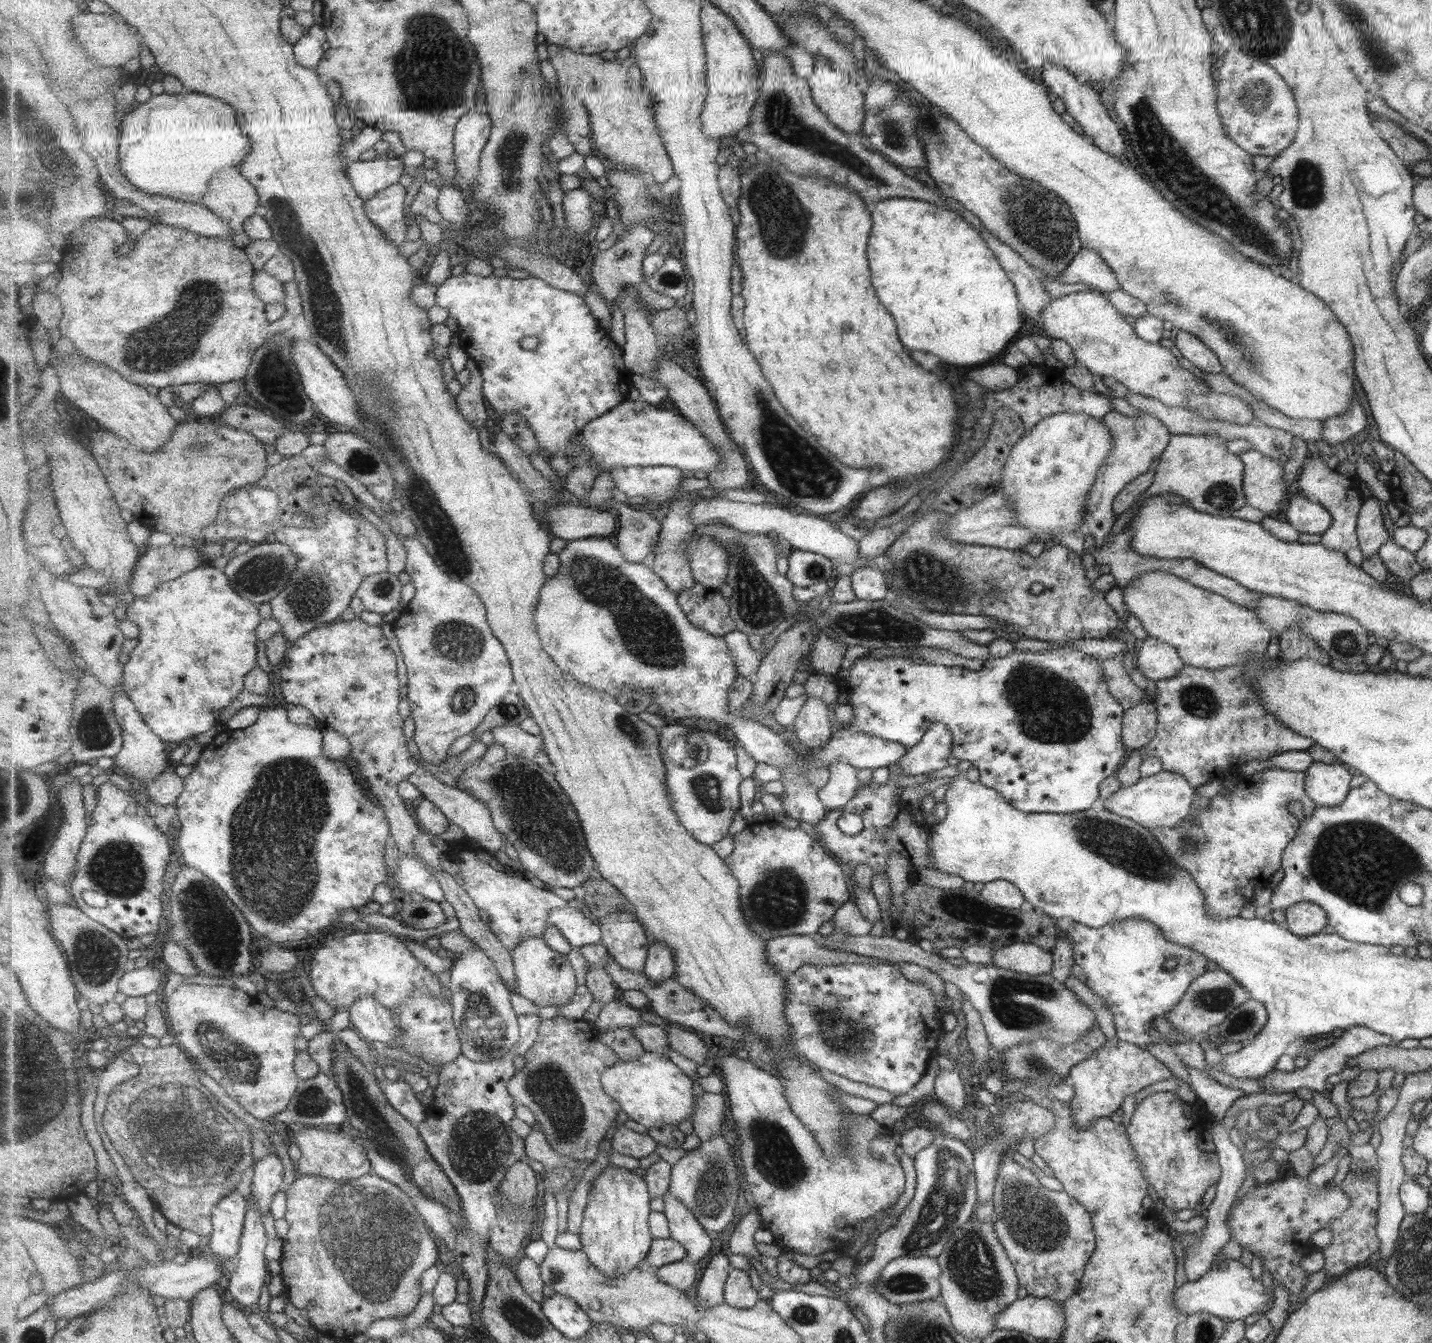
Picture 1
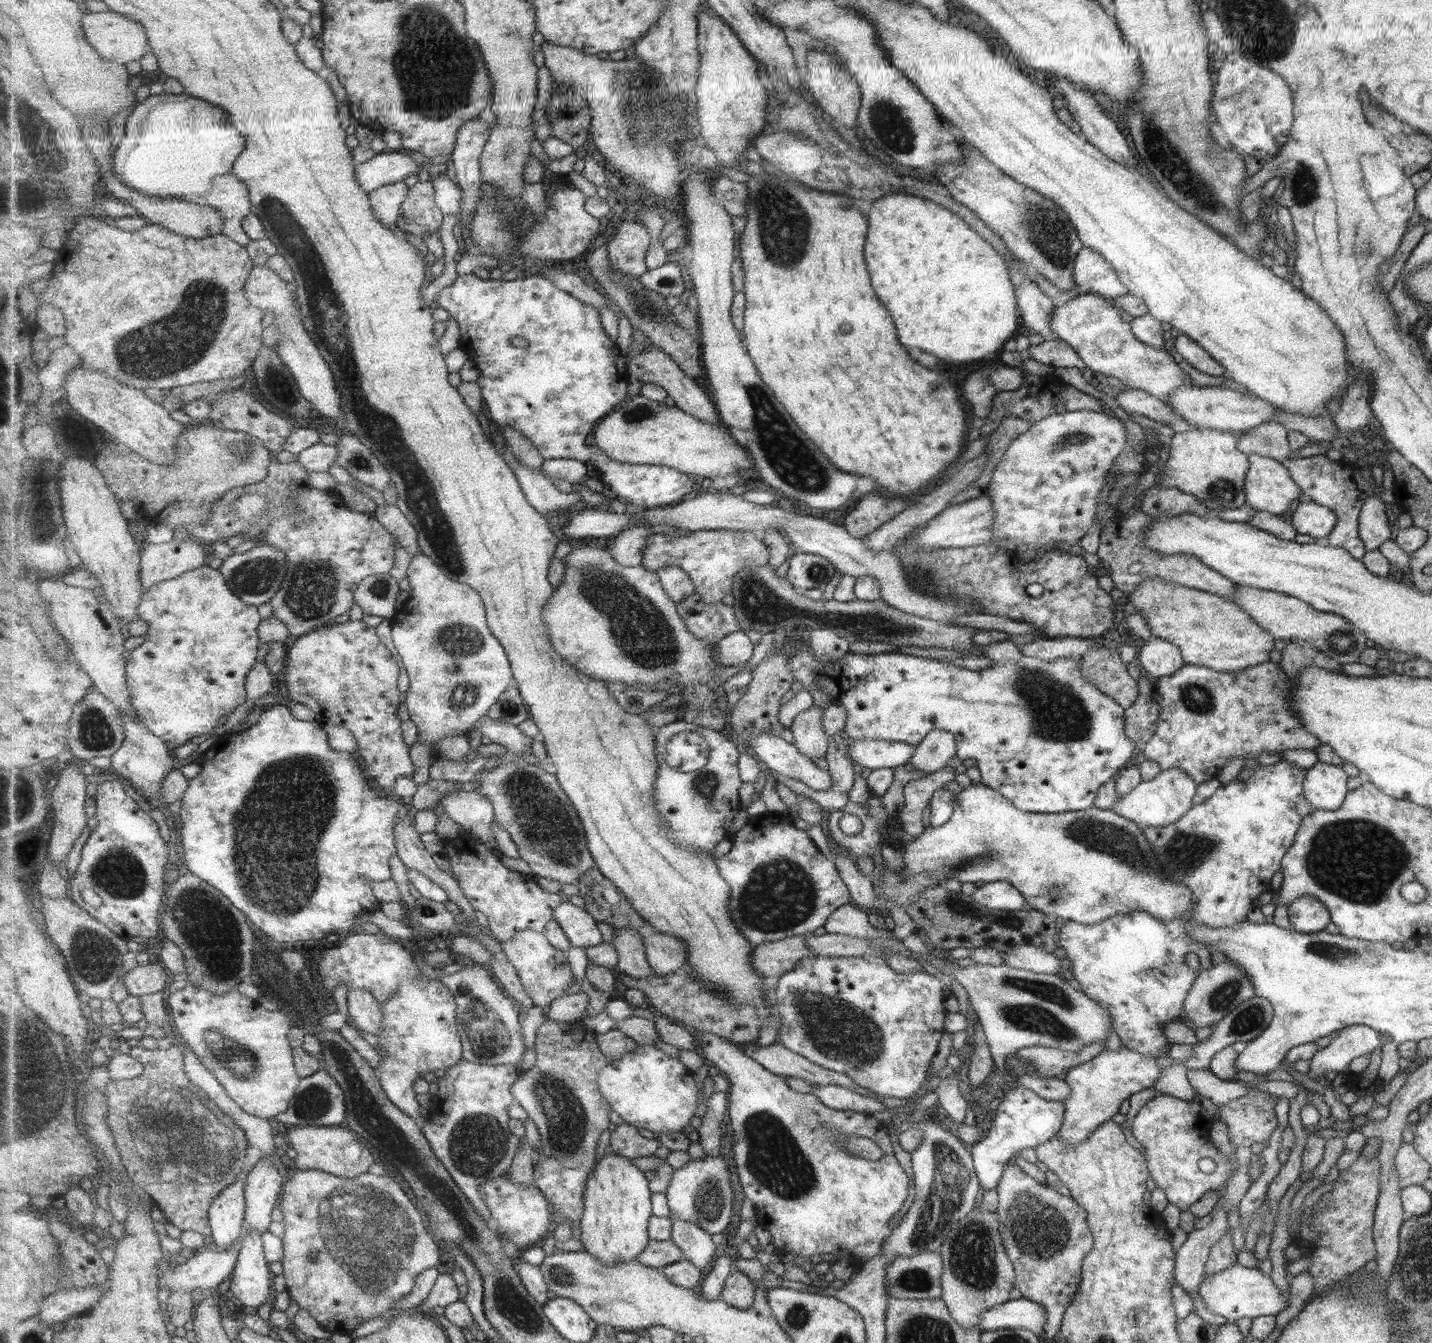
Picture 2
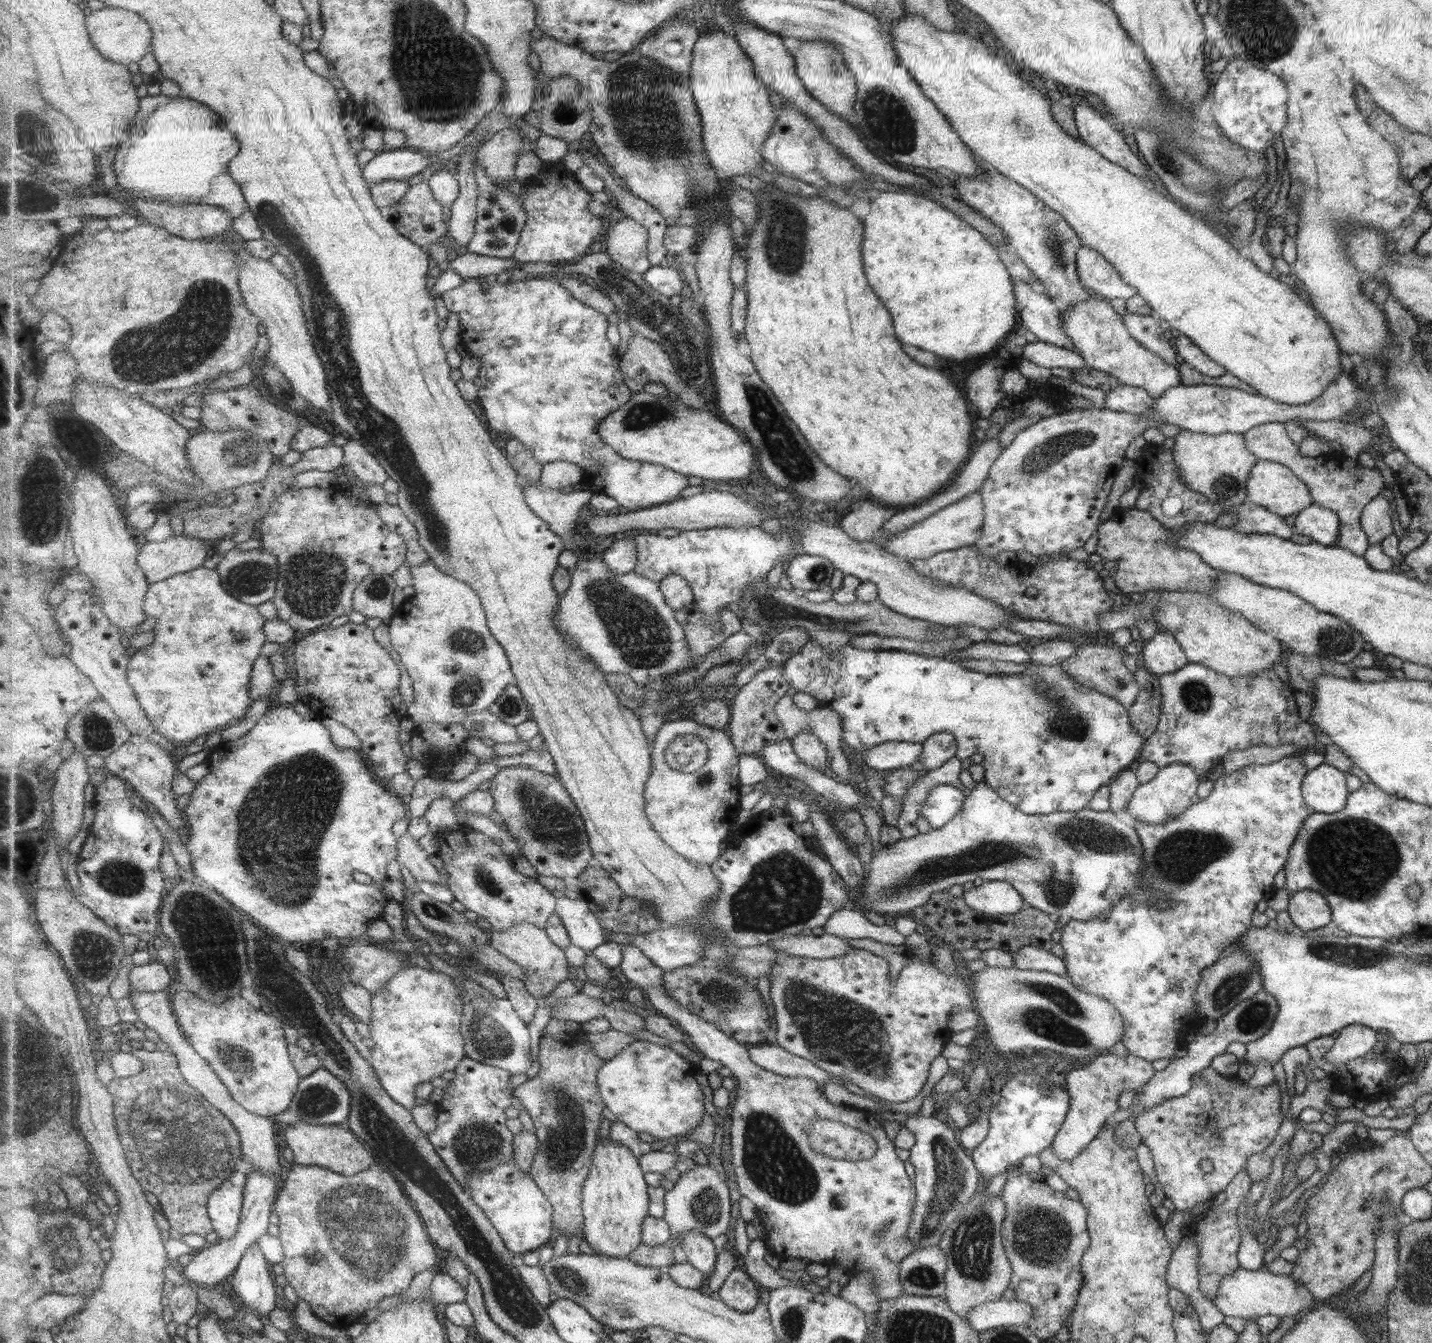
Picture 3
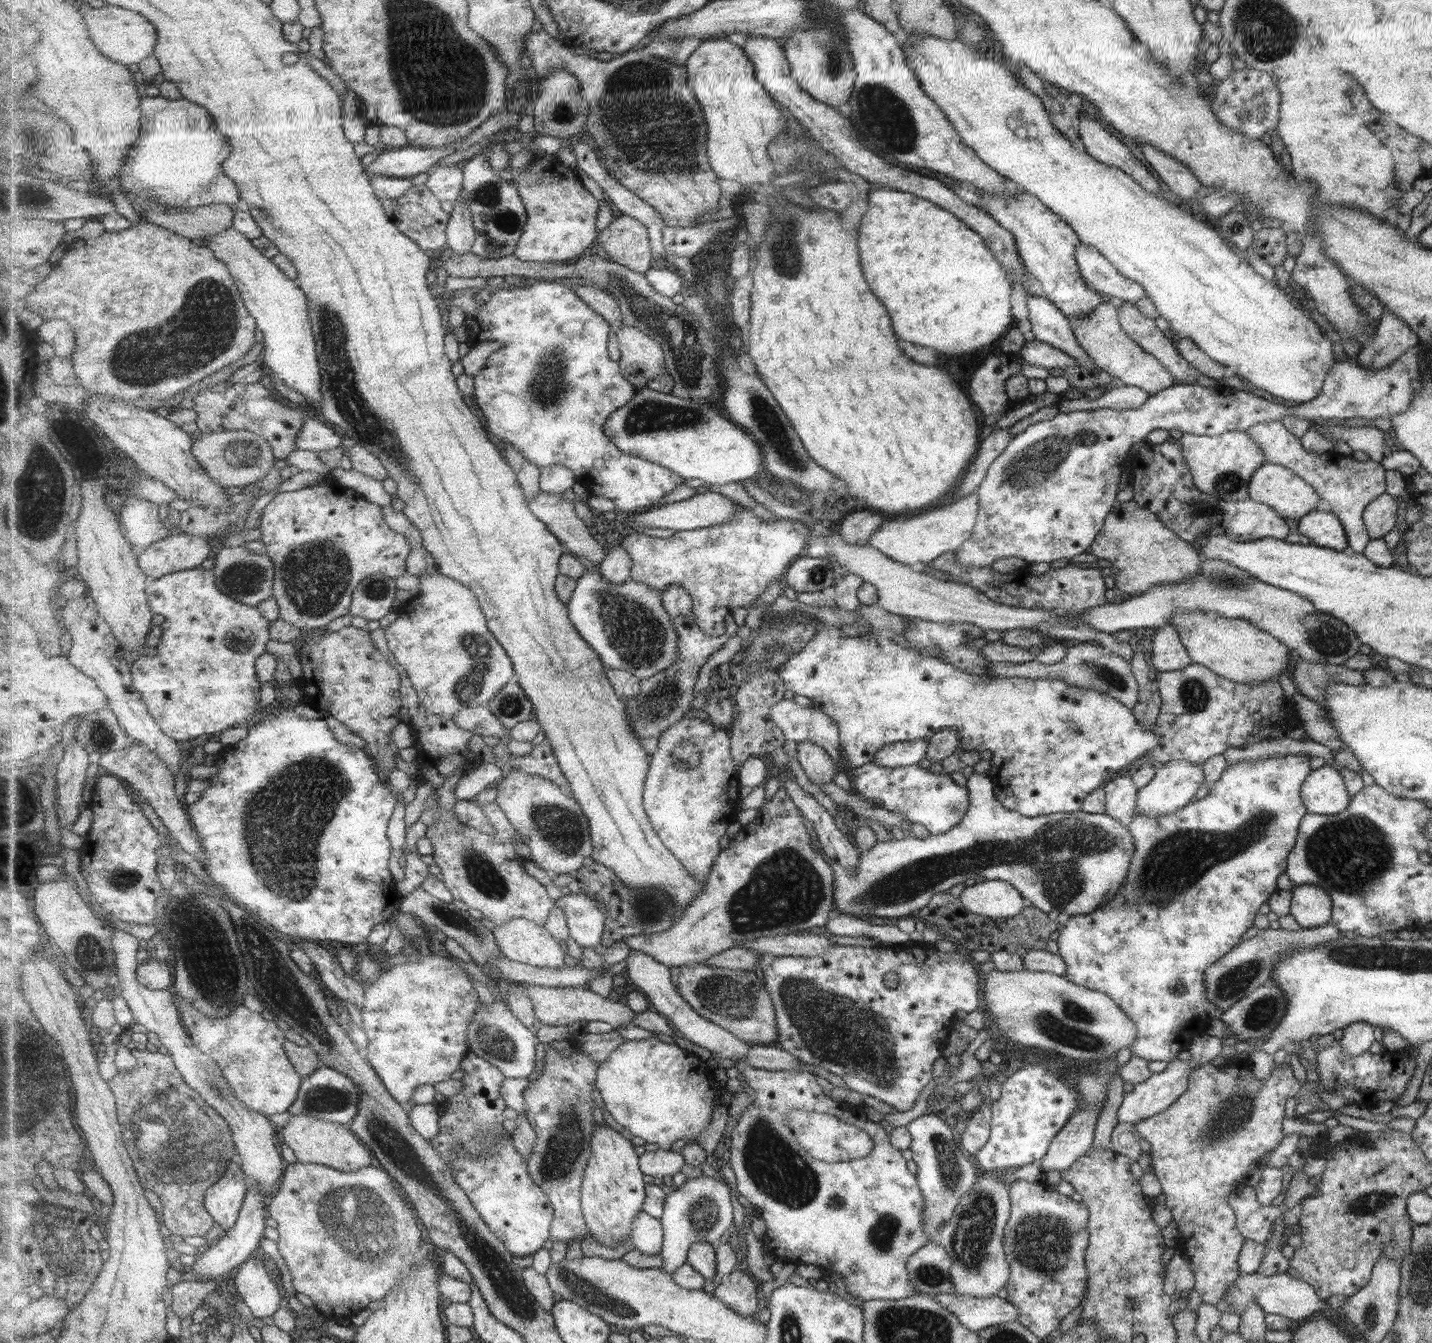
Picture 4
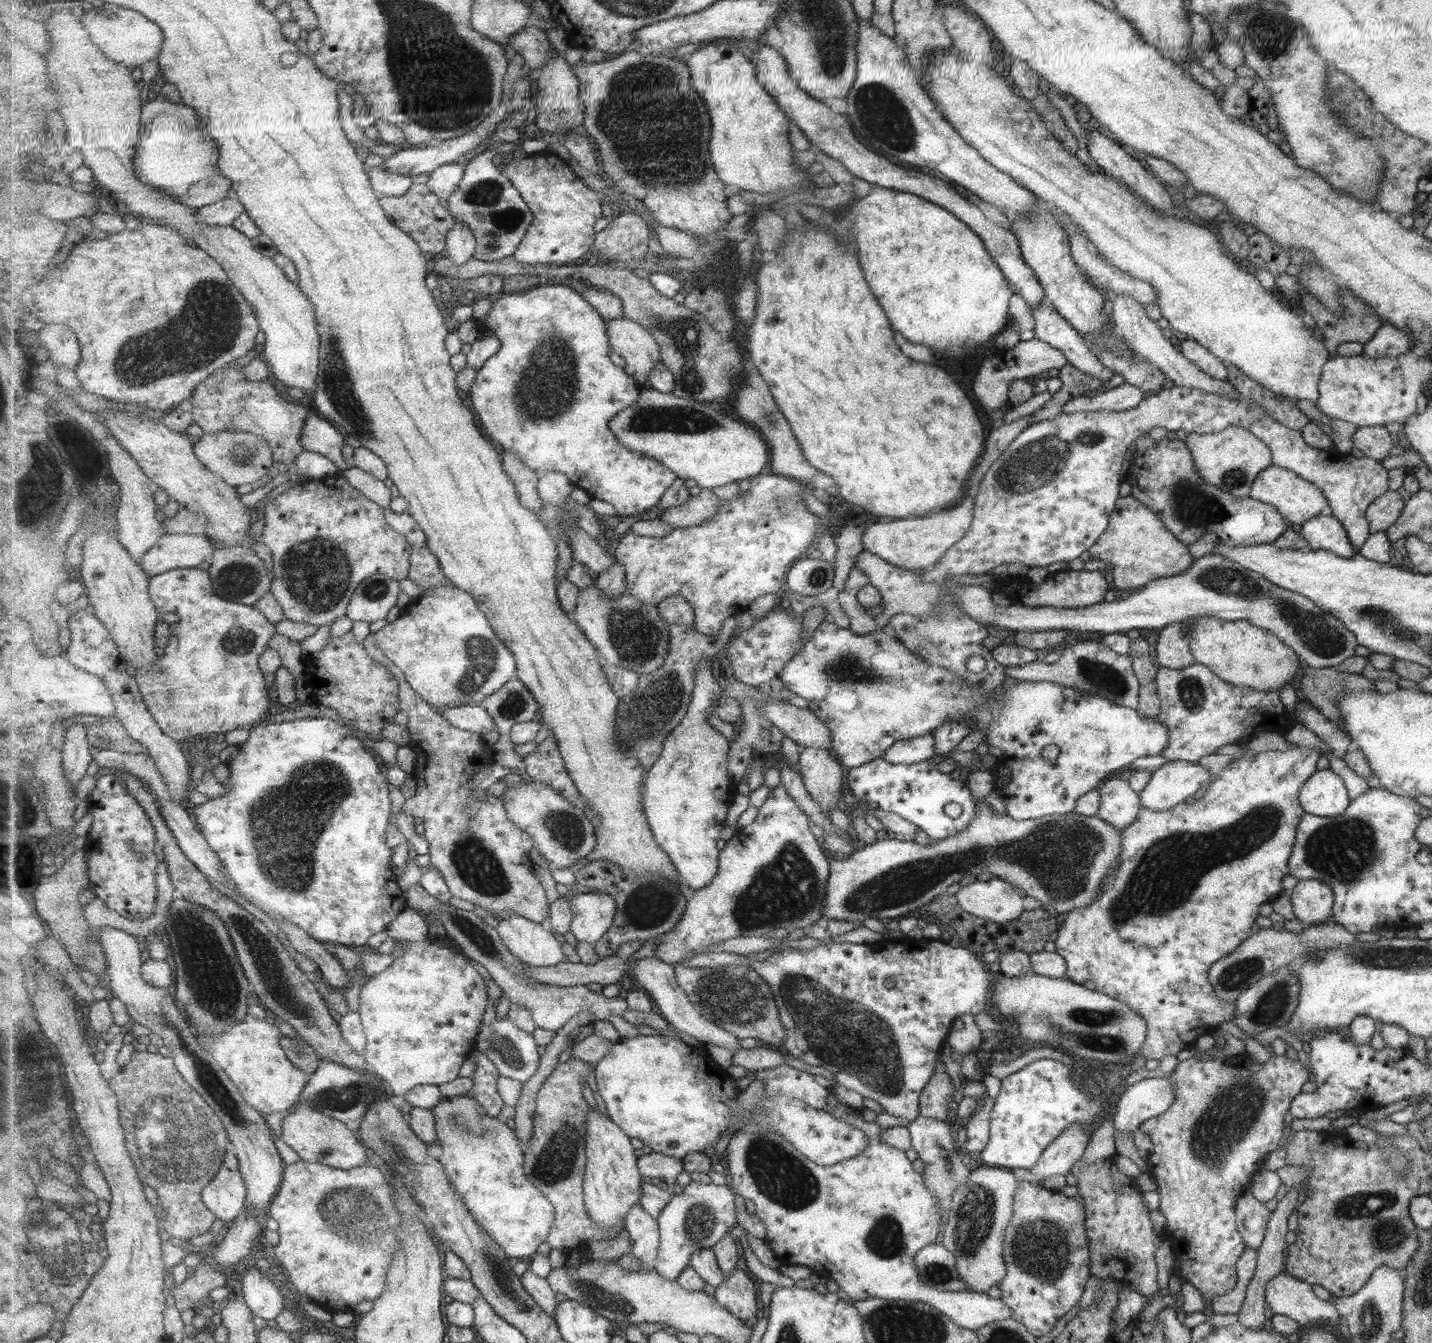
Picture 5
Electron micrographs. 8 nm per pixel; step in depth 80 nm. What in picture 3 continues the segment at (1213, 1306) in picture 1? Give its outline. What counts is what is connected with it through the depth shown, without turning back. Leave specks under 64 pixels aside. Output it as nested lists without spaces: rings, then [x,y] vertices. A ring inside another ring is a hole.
[[[1263,1266],[1250,1271],[1237,1267],[1231,1274],[1225,1275],[1218,1284],[1217,1296],[1211,1301],[1224,1316],[1244,1319],[1267,1315],[1276,1316],[1282,1320],[1286,1316],[1297,1318],[1317,1305],[1315,1298],[1303,1285],[1297,1287],[1289,1275],[1270,1273]]]

